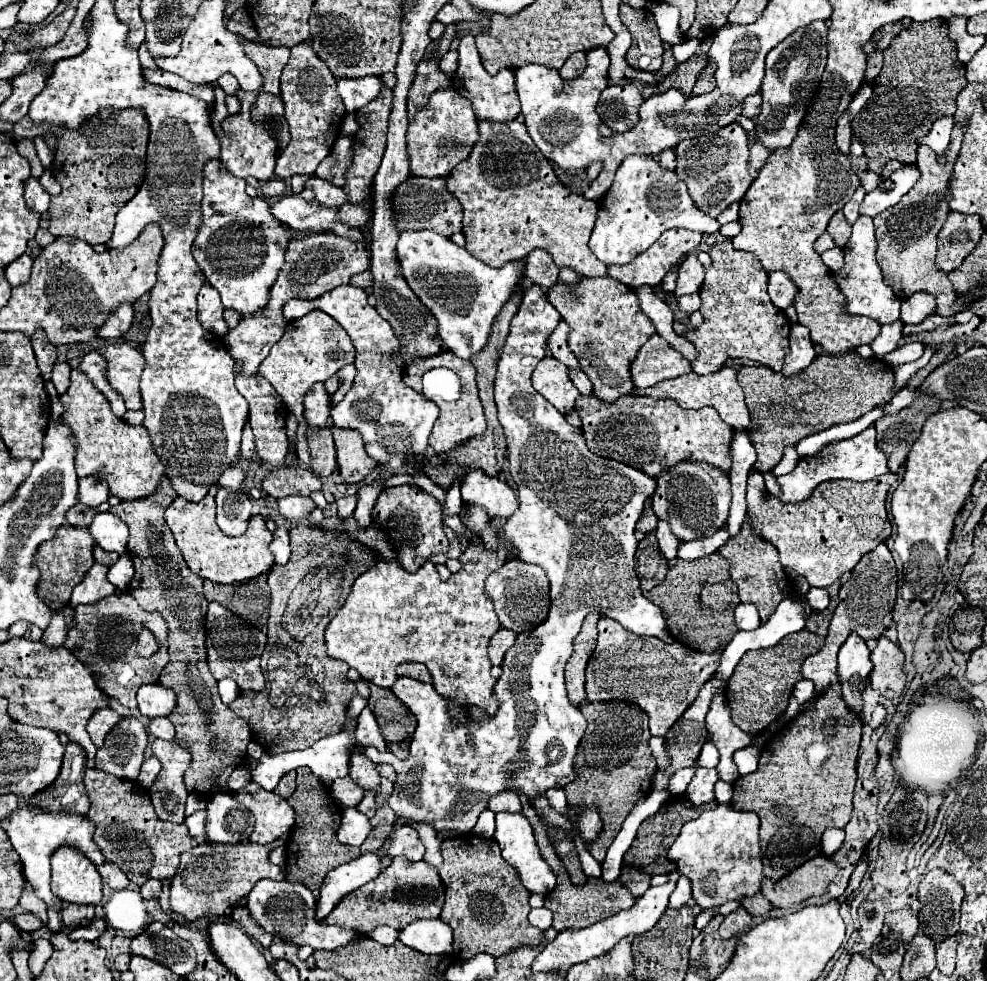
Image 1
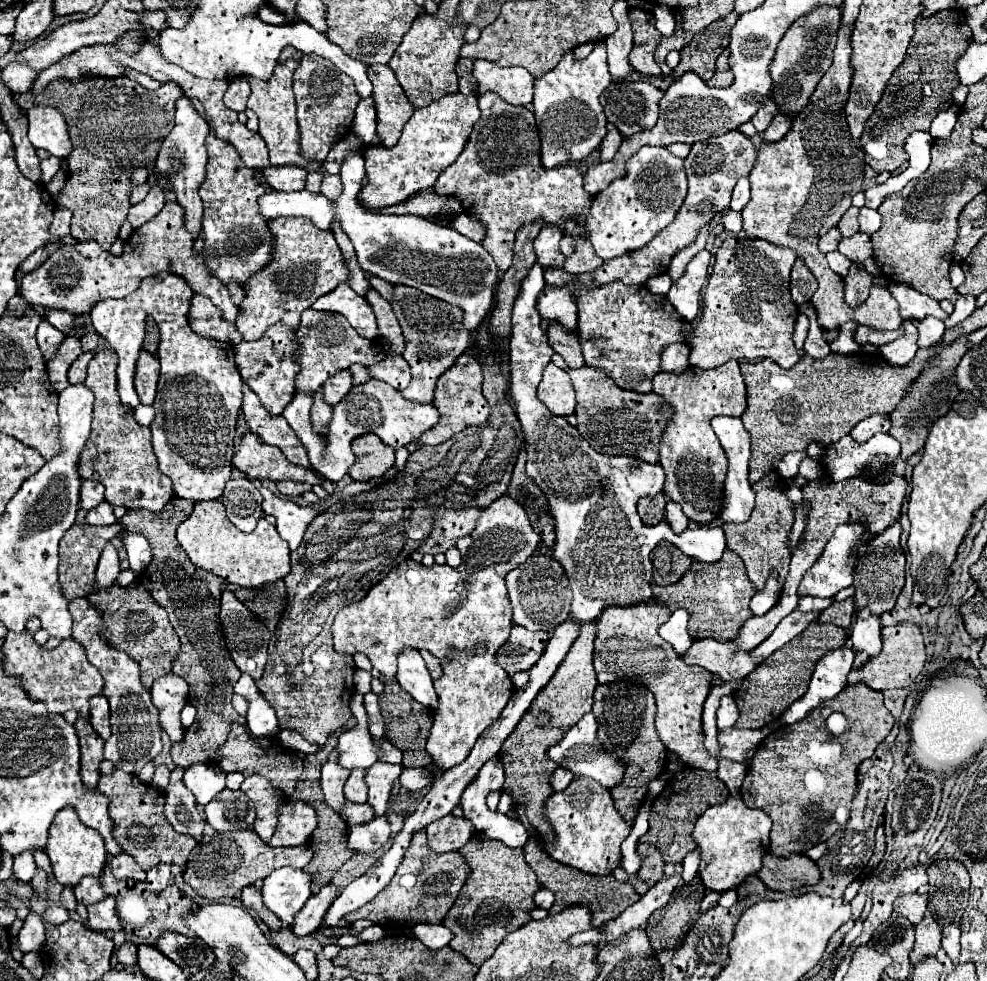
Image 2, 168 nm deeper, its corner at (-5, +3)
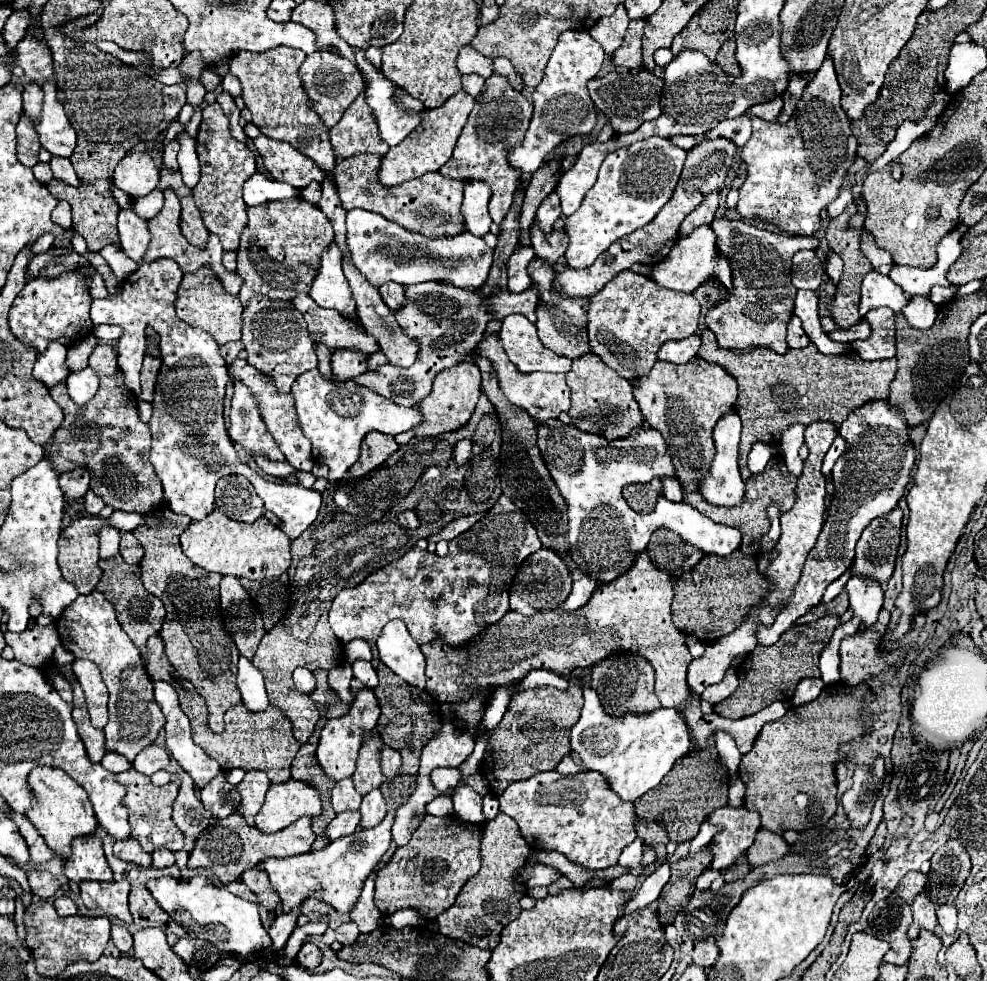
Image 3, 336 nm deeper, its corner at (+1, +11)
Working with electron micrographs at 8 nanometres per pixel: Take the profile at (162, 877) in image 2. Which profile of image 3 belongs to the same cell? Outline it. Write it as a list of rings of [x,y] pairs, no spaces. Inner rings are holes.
[[[155,849],[153,853],[151,853],[151,857],[153,857],[153,867],[157,867],[157,869],[163,869],[163,867],[171,867],[173,863],[175,863],[175,857],[173,857],[173,851],[169,851],[169,849]]]

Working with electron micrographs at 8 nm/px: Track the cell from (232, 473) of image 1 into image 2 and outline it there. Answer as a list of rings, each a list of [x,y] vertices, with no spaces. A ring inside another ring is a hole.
[[[245,433],[241,445],[233,455],[233,465],[251,479],[271,479],[271,481],[307,481],[311,485],[323,479],[313,469],[303,469],[287,461],[287,457],[277,449],[259,439],[255,433]]]

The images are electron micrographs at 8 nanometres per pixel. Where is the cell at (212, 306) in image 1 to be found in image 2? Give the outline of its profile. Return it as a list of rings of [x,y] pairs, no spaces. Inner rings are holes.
[[[161,177],[159,187],[165,191],[165,199],[167,199],[165,207],[161,209],[157,217],[153,217],[139,229],[135,229],[135,235],[127,239],[125,251],[121,257],[115,257],[109,251],[103,251],[95,241],[77,243],[77,245],[61,245],[55,253],[49,255],[49,259],[39,269],[23,277],[21,297],[33,307],[67,309],[75,313],[77,317],[83,317],[83,315],[89,315],[95,303],[109,297],[121,299],[133,293],[139,287],[141,279],[155,275],[159,271],[171,271],[175,275],[185,277],[185,281],[195,293],[207,295],[223,311],[223,319],[233,323],[237,317],[237,305],[231,301],[227,287],[213,273],[209,273],[207,265],[203,263],[205,261],[203,253],[193,251],[193,237],[185,229],[183,207],[177,203],[171,181]]]

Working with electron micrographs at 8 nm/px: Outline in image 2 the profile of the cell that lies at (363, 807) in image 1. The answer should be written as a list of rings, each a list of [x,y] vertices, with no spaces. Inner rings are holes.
[[[347,801],[347,803],[341,807],[339,815],[341,815],[341,819],[343,819],[347,825],[359,825],[359,823],[367,823],[367,821],[373,819],[373,809],[371,809],[367,803],[359,805],[359,803]]]

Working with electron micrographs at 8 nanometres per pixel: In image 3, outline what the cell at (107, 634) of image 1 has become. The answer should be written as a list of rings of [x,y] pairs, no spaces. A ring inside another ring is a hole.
[[[115,555],[111,559],[103,559],[99,563],[99,567],[103,569],[103,575],[97,583],[97,591],[105,595],[105,599],[109,599],[109,603],[115,607],[115,613],[117,613],[117,621],[119,625],[123,627],[123,631],[129,635],[129,639],[133,641],[133,645],[141,651],[141,655],[145,657],[147,655],[147,639],[157,635],[161,625],[163,625],[163,619],[165,619],[165,609],[163,609],[163,603],[145,591],[143,583],[141,583],[141,571],[139,571],[139,565],[127,565],[121,555]]]

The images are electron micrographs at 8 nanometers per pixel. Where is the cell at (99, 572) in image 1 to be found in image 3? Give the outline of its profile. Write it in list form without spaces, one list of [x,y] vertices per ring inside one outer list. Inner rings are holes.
[[[105,525],[101,531],[99,531],[99,555],[101,559],[109,559],[113,555],[117,555],[119,551],[119,529],[111,527],[111,525]]]

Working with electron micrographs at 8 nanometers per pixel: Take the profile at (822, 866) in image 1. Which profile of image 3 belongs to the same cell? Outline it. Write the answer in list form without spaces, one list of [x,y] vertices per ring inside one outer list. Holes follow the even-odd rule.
[[[767,829],[757,831],[755,843],[747,851],[747,859],[749,859],[751,867],[759,867],[759,865],[779,861],[785,855],[789,855],[789,845],[783,841],[781,835],[771,833]]]

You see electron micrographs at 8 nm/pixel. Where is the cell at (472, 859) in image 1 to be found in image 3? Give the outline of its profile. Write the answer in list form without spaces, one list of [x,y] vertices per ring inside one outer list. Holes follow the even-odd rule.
[[[499,813],[495,819],[481,825],[481,869],[459,891],[451,909],[437,917],[439,933],[479,949],[495,949],[499,945],[499,933],[505,925],[519,917],[519,899],[527,893],[527,887],[515,879],[515,873],[527,863],[531,847],[521,837],[517,823],[511,817]]]

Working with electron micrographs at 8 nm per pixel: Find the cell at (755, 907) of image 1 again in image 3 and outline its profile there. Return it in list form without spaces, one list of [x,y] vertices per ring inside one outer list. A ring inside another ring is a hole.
[[[741,855],[741,857],[737,859],[737,863],[735,863],[731,869],[723,871],[721,875],[723,875],[723,879],[725,879],[727,883],[731,883],[731,881],[737,881],[737,879],[745,877],[749,871],[751,871],[751,865],[747,863],[747,857],[745,857],[745,855]]]

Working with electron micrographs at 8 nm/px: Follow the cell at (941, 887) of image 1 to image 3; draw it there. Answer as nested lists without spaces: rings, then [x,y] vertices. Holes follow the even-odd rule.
[[[949,839],[931,857],[931,869],[927,873],[925,895],[935,905],[953,903],[959,895],[967,875],[971,871],[969,853],[955,839]]]

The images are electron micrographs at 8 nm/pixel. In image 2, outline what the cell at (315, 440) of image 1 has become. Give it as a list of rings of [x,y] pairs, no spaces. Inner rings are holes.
[[[315,391],[315,403],[313,403],[313,413],[311,413],[311,421],[315,425],[315,429],[323,431],[327,427],[327,421],[331,419],[331,405],[325,403],[323,399],[323,391]]]

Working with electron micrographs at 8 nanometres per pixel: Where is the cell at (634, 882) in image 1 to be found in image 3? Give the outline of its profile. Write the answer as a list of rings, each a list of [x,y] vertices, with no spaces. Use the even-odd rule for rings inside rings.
[[[637,821],[635,829],[637,837],[645,841],[645,845],[653,845],[653,849],[657,849],[657,863],[665,861],[665,845],[669,843],[665,829],[655,821]]]

